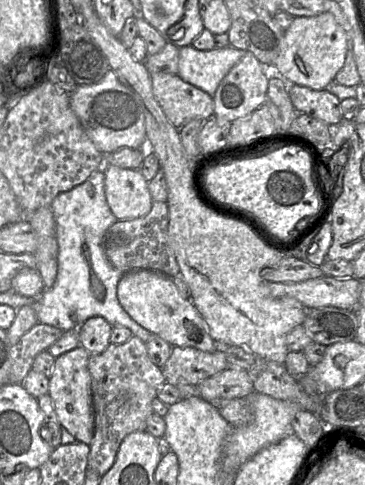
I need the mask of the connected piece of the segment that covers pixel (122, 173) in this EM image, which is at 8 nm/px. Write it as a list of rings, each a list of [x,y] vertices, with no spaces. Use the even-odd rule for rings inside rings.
[[[104,165],[104,191],[107,204],[117,220],[133,220],[146,216],[153,200],[139,169]]]

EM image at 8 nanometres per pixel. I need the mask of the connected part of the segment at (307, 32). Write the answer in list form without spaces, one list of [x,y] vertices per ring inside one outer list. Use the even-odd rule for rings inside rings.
[[[330,12],[311,17],[294,17],[284,31],[282,49],[269,69],[279,73],[287,83],[325,90],[343,67],[349,50],[349,34]]]

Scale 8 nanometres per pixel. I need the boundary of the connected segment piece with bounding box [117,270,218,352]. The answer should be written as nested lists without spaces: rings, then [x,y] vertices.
[[[151,270],[128,272],[118,283],[117,297],[122,308],[137,324],[172,347],[192,347],[204,352],[214,352],[218,348],[208,325],[193,303],[182,297],[171,277]]]

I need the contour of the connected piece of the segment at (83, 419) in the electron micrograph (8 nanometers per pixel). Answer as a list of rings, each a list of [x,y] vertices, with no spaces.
[[[81,346],[56,358],[49,377],[48,394],[62,428],[76,441],[90,445],[94,436],[94,409],[91,391],[91,376],[88,369],[89,352]]]

